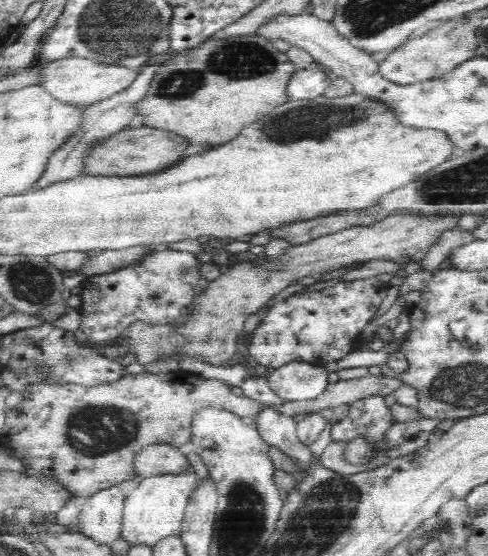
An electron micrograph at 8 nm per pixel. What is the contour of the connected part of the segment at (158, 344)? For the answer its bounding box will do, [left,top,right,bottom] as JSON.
[117,207,463,367]

